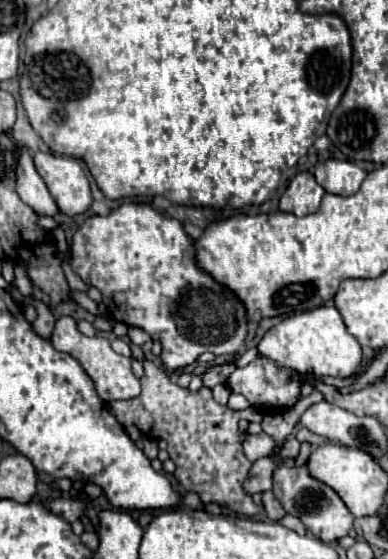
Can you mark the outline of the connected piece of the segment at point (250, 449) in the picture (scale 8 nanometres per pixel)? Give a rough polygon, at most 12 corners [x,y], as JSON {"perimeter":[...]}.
{"perimeter":[[267,433],[247,435],[243,451],[249,461],[267,457],[275,439]]}

